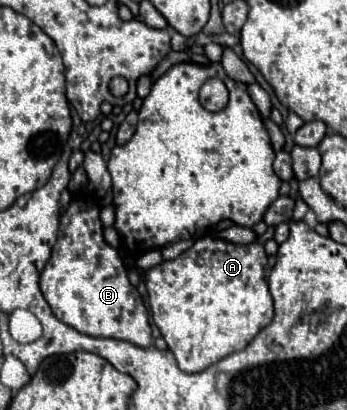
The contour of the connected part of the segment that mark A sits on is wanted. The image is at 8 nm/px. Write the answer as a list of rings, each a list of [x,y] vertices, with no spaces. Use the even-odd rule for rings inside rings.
[[[206,235],[172,261],[144,271],[147,302],[178,367],[200,373],[234,351],[242,351],[274,317],[274,301],[264,277],[268,257],[262,243],[228,243]]]

